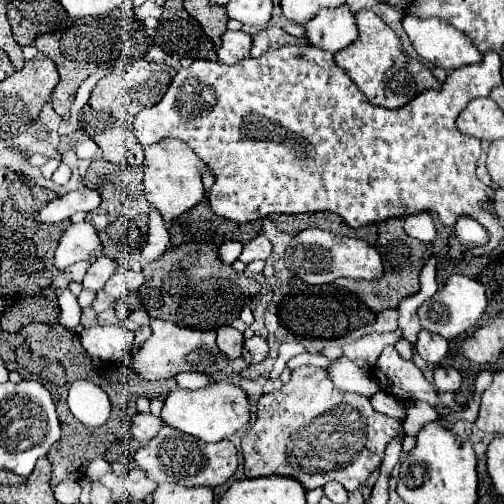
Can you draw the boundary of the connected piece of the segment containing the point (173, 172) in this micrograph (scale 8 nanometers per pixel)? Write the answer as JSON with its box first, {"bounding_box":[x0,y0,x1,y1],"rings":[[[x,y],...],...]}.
{"bounding_box":[143,138,211,222],"rings":[[[165,138],[163,142],[157,142],[145,148],[143,172],[145,172],[143,186],[145,186],[147,200],[151,202],[151,206],[155,206],[161,212],[161,216],[167,222],[171,222],[179,214],[191,210],[195,204],[203,200],[201,174],[211,172],[211,168],[203,164],[203,160],[199,160],[199,156],[185,142],[179,142],[177,138]]]}

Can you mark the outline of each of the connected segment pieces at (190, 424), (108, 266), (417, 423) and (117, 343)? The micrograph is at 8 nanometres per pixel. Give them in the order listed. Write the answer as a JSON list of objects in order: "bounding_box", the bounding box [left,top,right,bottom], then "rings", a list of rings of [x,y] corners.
[{"bounding_box":[161,382,251,442],"rings":[[[215,382],[199,390],[181,390],[181,388],[173,390],[165,400],[161,418],[165,424],[175,426],[185,434],[193,434],[205,442],[221,442],[247,426],[251,416],[249,408],[251,408],[249,398],[237,384]]]},{"bounding_box":[83,256,117,292],"rings":[[[99,256],[99,258],[91,264],[91,268],[87,270],[87,276],[83,278],[83,288],[85,288],[85,290],[93,290],[93,292],[101,292],[103,286],[105,286],[105,282],[113,276],[115,266],[117,266],[117,264],[115,264],[111,258]]]},{"bounding_box":[405,402,439,436],"rings":[[[409,402],[407,404],[407,418],[405,418],[405,434],[415,436],[427,422],[437,420],[439,414],[431,404],[425,402]]]},{"bounding_box":[79,326,133,362],"rings":[[[93,326],[79,334],[83,348],[105,362],[123,362],[133,346],[133,332],[125,326]]]}]

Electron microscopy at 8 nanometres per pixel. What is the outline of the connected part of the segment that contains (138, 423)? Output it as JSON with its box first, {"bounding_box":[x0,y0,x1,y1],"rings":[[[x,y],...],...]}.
{"bounding_box":[131,412,161,442],"rings":[[[139,412],[133,416],[133,422],[131,422],[131,434],[139,440],[139,442],[147,442],[151,440],[159,428],[161,428],[161,418],[159,416],[153,416],[151,412]]]}

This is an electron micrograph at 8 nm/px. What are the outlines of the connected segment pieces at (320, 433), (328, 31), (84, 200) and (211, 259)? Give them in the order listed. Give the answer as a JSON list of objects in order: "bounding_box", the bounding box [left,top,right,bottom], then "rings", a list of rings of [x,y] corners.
[{"bounding_box":[241,366,401,492],"rings":[[[299,366],[283,388],[259,398],[257,420],[241,440],[245,476],[287,476],[301,482],[305,490],[335,480],[353,492],[367,482],[387,442],[397,434],[401,434],[399,422],[375,412],[369,398],[337,390],[325,368]]]},{"bounding_box":[305,6,357,54],"rings":[[[345,6],[335,10],[319,10],[319,14],[305,24],[305,40],[309,46],[333,54],[347,48],[347,44],[357,40],[353,12],[349,12]]]},{"bounding_box":[35,188,101,224],"rings":[[[81,188],[75,192],[69,192],[61,198],[55,198],[53,202],[47,202],[35,216],[35,224],[55,224],[71,218],[77,212],[91,212],[99,206],[101,198],[95,190]]]},{"bounding_box":[139,244,261,330],"rings":[[[187,244],[167,250],[161,258],[143,266],[145,284],[139,288],[143,308],[151,318],[171,320],[185,328],[217,330],[239,318],[241,308],[261,290],[259,282],[235,272],[219,258],[219,248]]]}]

